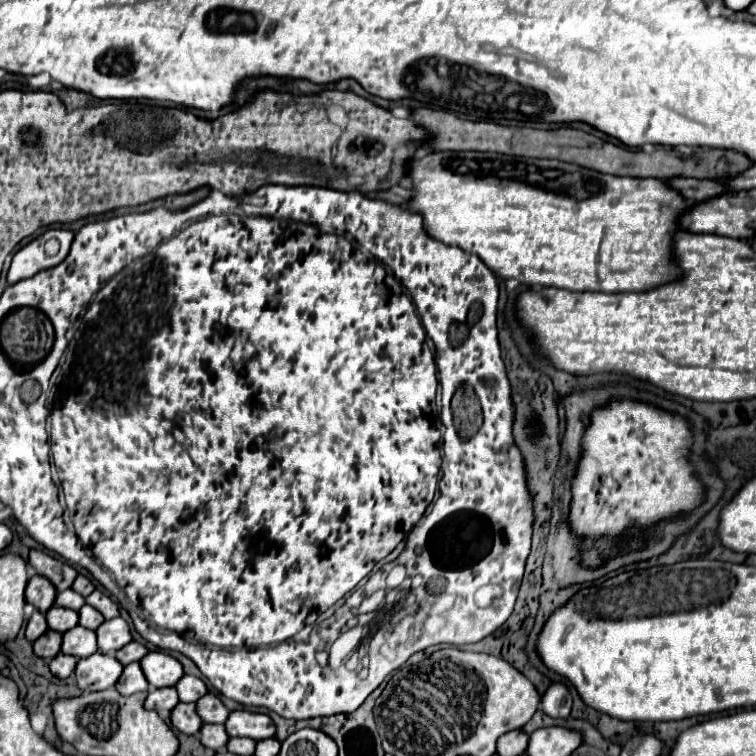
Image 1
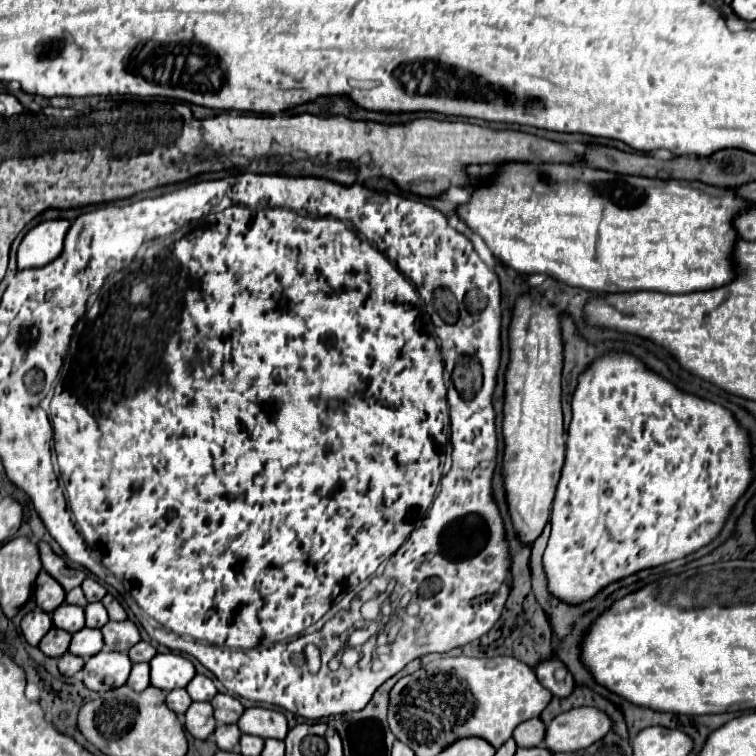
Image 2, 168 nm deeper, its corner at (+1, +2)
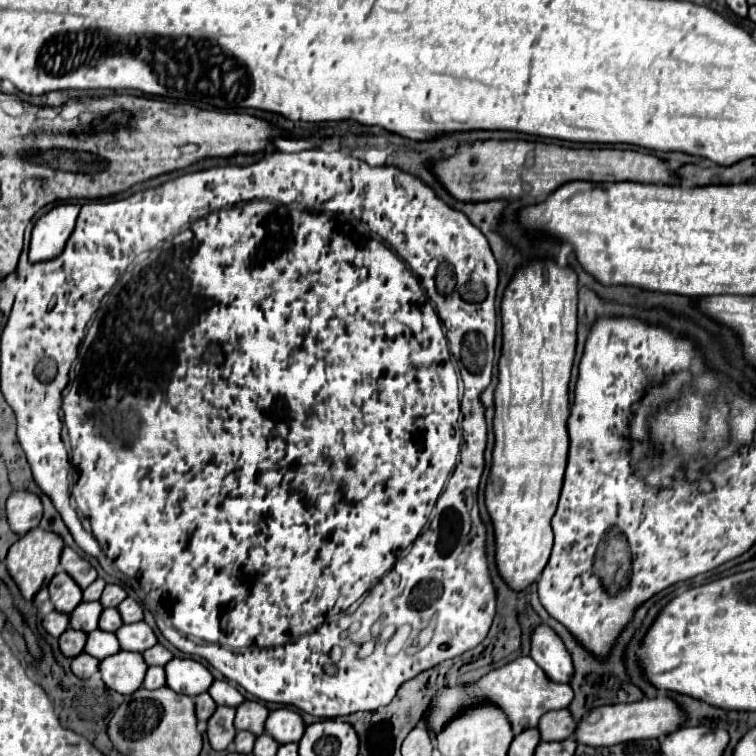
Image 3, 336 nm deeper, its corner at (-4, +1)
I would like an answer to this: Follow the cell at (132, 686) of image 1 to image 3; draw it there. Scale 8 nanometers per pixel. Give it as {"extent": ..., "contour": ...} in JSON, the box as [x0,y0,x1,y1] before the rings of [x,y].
{"extent":[143,667,165,689],"contour":[[[149,667],[147,675],[145,675],[145,683],[143,687],[145,689],[159,689],[165,685],[165,669],[163,667]]]}

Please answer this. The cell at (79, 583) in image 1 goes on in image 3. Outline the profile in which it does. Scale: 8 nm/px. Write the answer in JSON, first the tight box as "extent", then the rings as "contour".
{"extent":[101,585,127,607],"contour":[[[107,585],[103,595],[101,595],[101,605],[103,607],[117,607],[125,597],[127,597],[127,593],[125,593],[123,587],[119,587],[119,585]]]}

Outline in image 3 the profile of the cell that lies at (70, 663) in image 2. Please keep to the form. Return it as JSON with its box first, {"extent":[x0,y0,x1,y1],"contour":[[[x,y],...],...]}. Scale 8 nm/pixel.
{"extent":[71,653,99,679],"contour":[[[81,653],[71,661],[71,669],[79,679],[89,679],[93,673],[99,671],[99,659],[93,659],[89,653]]]}

